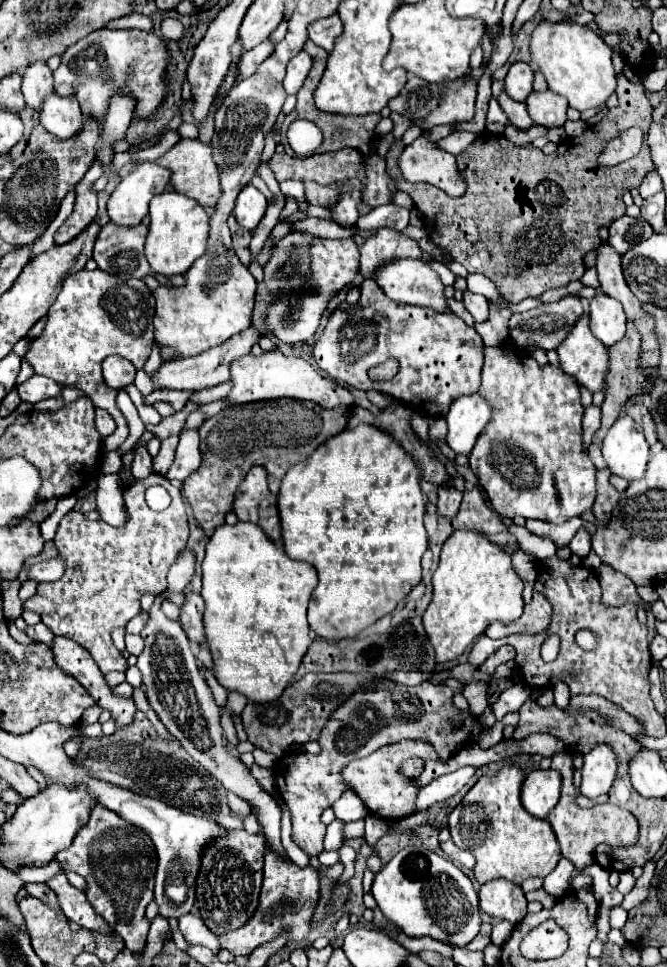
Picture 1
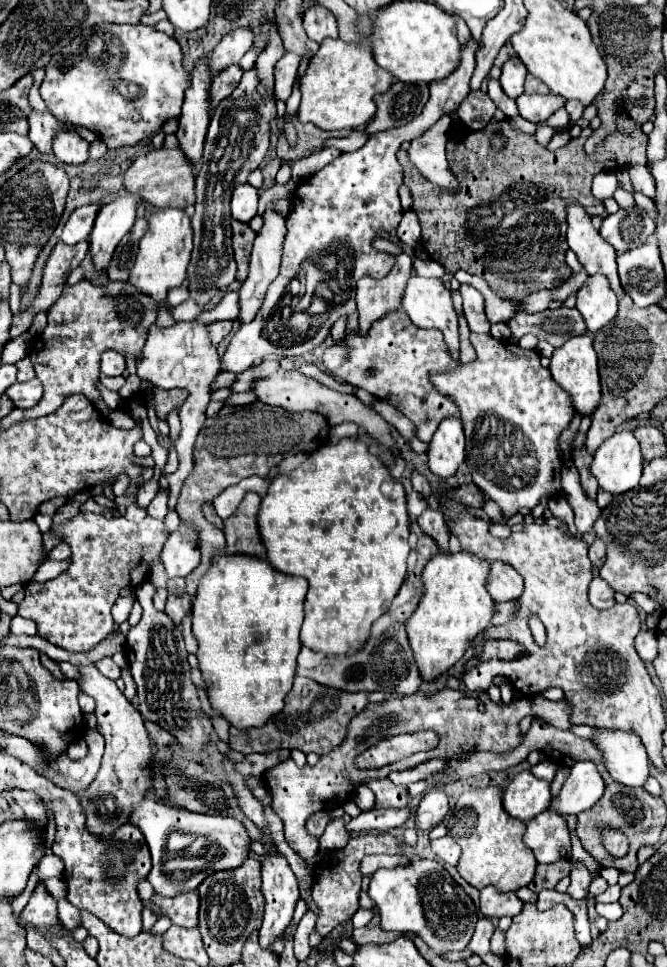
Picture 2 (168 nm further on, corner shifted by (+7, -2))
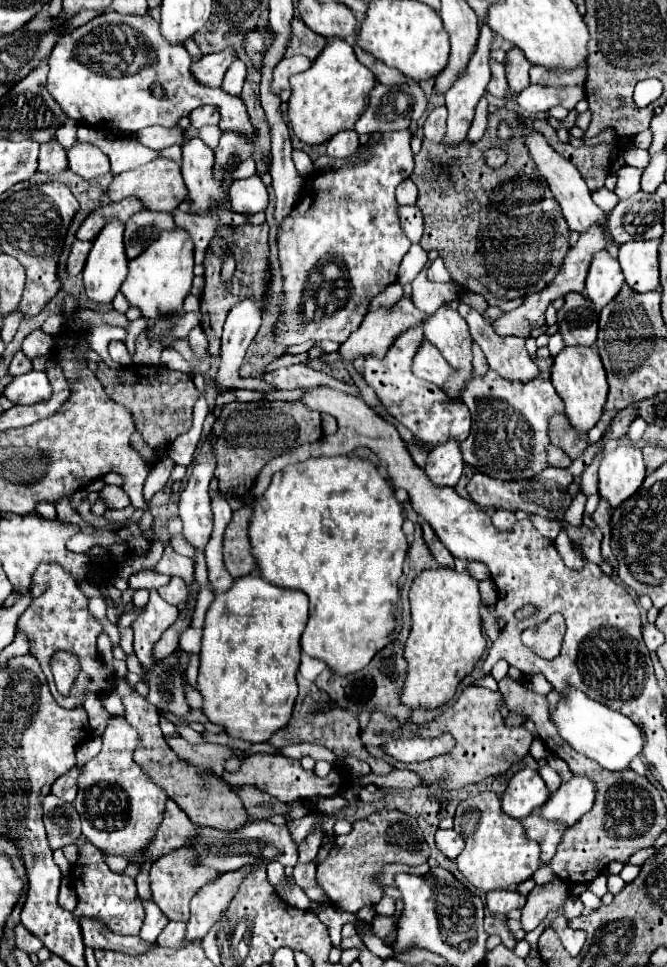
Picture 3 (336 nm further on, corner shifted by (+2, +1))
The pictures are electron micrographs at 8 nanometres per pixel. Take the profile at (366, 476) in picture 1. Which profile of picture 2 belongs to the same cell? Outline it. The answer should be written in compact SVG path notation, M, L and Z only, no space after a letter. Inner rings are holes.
M342 438L336 444L326 444L320 450L316 450L314 454L310 454L306 458L304 464L300 464L296 470L278 476L270 488L268 494L262 498L262 506L260 506L260 514L258 514L258 522L260 522L260 534L264 534L264 544L268 546L268 562L284 572L284 574L292 574L292 576L304 576L310 584L308 594L306 594L304 602L304 624L300 630L300 642L316 652L324 652L324 654L346 654L350 648L354 648L356 644L364 642L370 634L372 624L386 612L386 606L392 604L404 576L406 576L406 558L410 554L410 544L408 544L408 526L410 526L410 518L406 512L406 494L404 494L404 486L392 478L392 474L388 472L388 468L380 462L378 456L372 456L368 452L368 446L362 440L356 438Z

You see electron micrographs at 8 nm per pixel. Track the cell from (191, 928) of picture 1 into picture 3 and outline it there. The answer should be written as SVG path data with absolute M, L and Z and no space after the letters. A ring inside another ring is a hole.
M145 901L143 905L145 905L145 921L143 921L139 935L153 943L157 939L157 935L163 931L165 923L169 923L169 919L165 919L161 909L153 901Z

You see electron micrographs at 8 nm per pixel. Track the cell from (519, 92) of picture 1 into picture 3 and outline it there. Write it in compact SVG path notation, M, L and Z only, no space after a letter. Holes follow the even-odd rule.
M513 47L507 51L507 57L503 63L507 69L507 81L511 91L513 93L523 91L529 85L529 69L531 69L531 63L527 61L525 53L519 47Z

